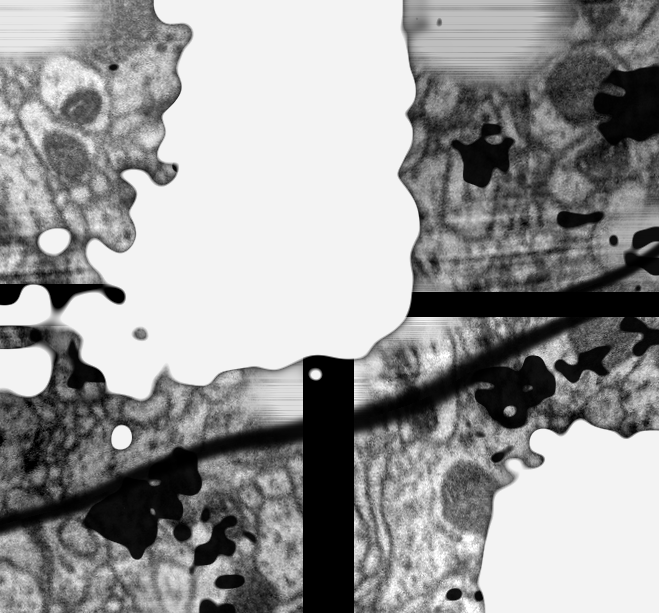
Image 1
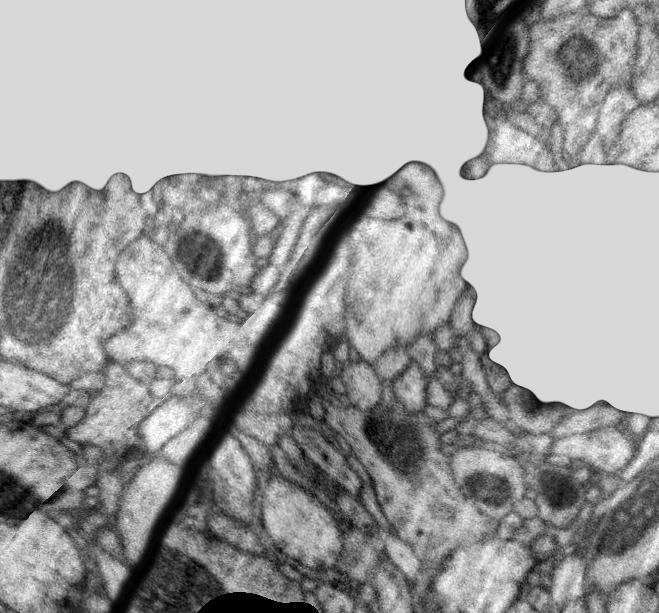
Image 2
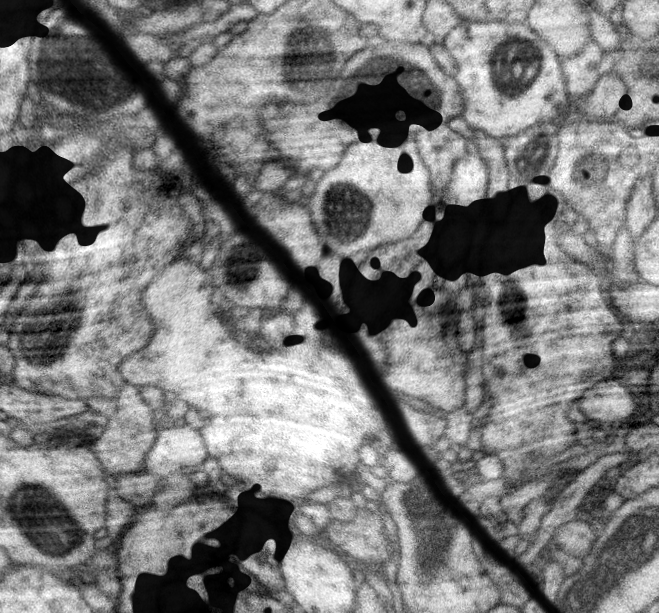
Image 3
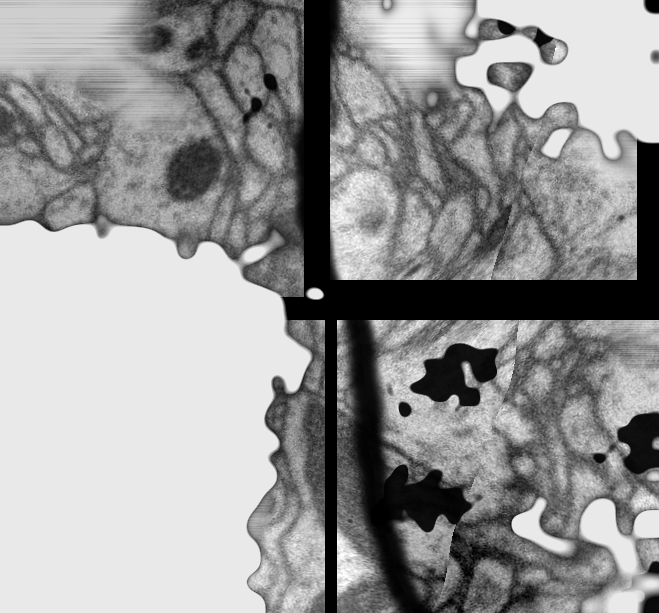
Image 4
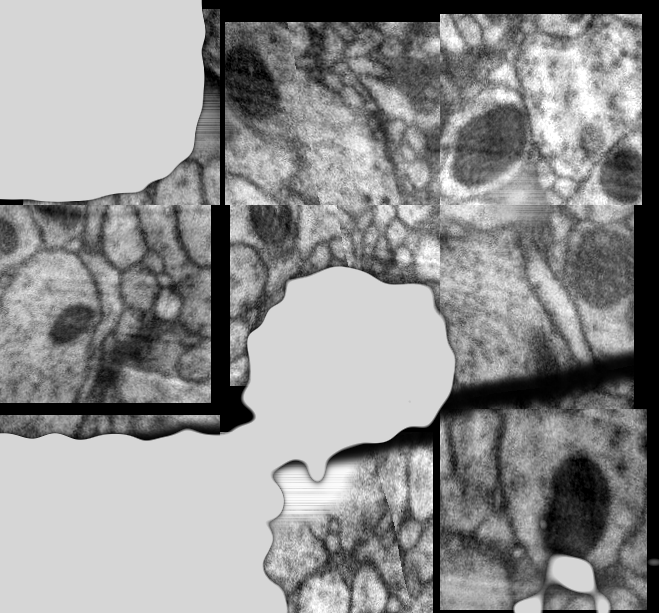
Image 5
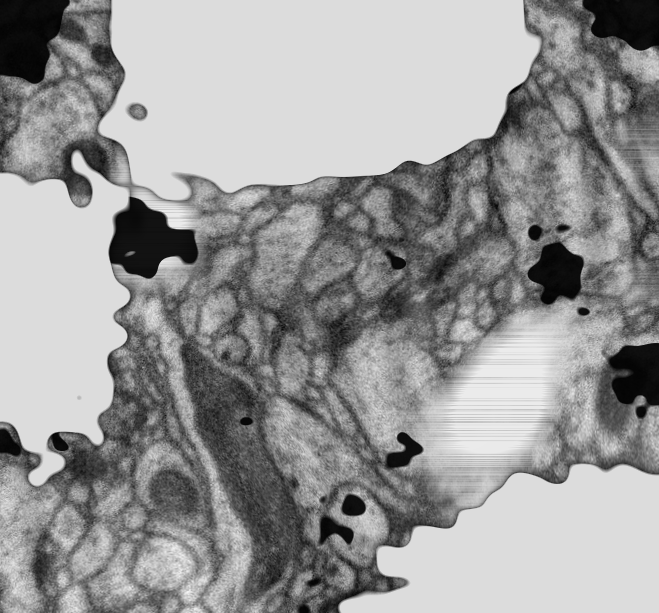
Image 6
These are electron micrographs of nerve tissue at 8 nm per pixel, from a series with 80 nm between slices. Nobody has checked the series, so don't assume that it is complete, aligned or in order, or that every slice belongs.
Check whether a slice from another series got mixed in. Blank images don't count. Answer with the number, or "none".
1

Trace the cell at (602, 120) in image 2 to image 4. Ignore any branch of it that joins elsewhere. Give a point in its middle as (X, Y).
(17, 92)

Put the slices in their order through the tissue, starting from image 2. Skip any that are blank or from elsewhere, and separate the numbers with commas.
2, 3, 5, 4, 6

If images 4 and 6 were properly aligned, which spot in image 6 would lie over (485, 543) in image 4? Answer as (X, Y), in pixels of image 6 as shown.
(407, 491)

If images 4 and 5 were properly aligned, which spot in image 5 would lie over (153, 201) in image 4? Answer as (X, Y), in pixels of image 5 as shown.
(31, 339)

